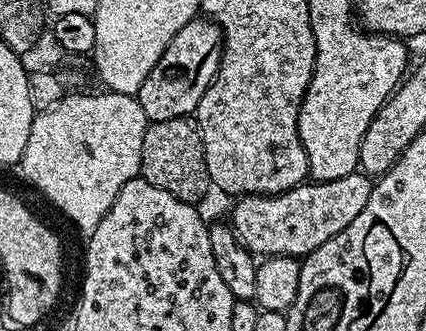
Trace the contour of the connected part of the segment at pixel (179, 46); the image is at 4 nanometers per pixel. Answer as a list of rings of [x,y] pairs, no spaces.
[[[195,17],[172,39],[163,56],[148,74],[136,98],[150,123],[190,117],[197,112],[200,97],[216,77],[222,60],[222,28],[212,19]]]

